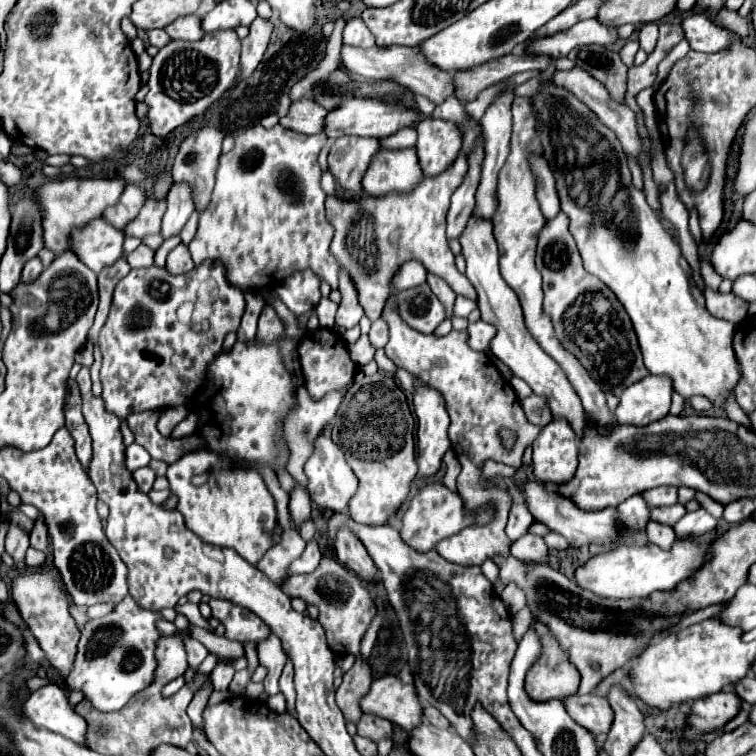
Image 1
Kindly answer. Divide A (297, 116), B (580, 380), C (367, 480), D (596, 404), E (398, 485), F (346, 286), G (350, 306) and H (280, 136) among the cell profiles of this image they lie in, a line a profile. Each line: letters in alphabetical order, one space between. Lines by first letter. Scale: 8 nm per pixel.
A
B D
C E
F G
H

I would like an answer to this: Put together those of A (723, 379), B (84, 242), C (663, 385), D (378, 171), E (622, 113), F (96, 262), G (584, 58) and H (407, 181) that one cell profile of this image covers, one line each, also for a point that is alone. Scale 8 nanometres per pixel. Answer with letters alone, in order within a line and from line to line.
A
B F
C
D H
E
G

